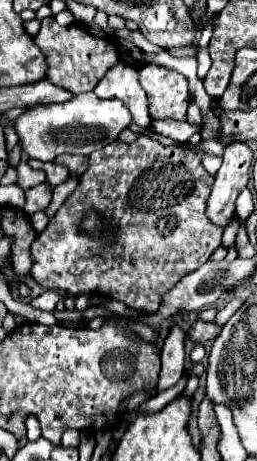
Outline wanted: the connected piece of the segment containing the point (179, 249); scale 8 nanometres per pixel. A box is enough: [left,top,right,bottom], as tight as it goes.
[30,136,224,312]

